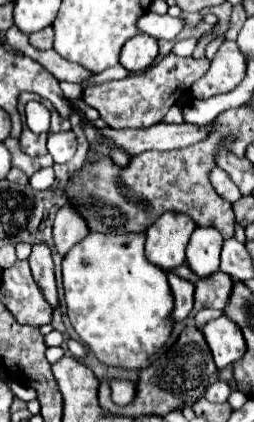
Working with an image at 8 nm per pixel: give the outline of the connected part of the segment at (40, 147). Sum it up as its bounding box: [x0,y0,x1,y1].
[20,122,46,156]

